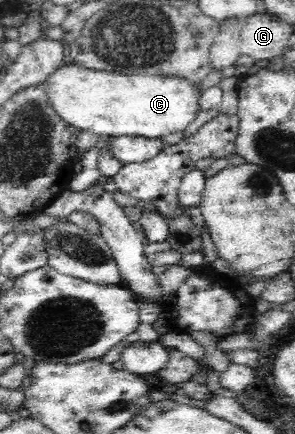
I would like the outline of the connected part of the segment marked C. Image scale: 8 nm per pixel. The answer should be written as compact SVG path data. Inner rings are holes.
M70 60L54 70L44 85L58 116L81 131L94 132L105 139L126 136L162 140L170 134L184 133L202 110L200 84L182 77L95 72Z

